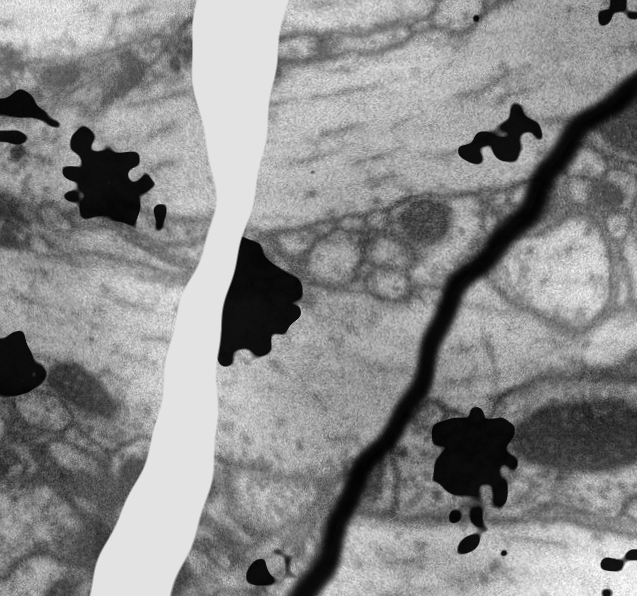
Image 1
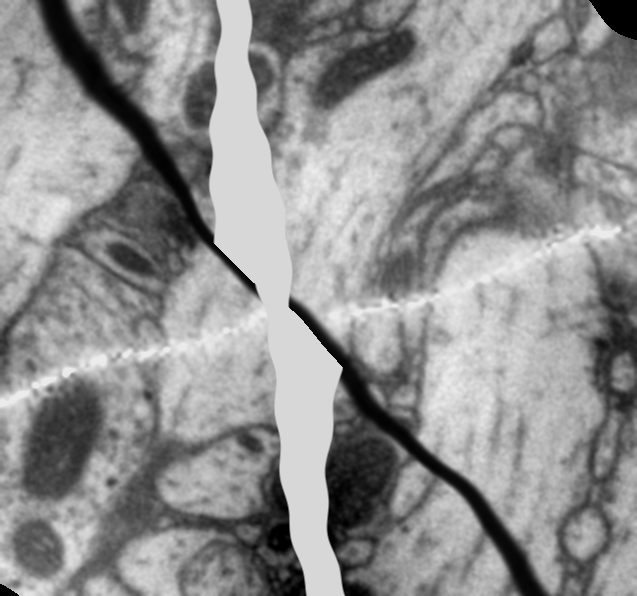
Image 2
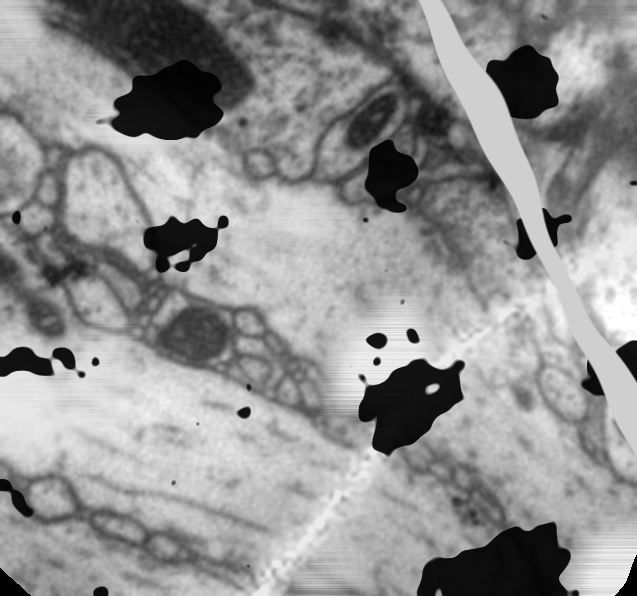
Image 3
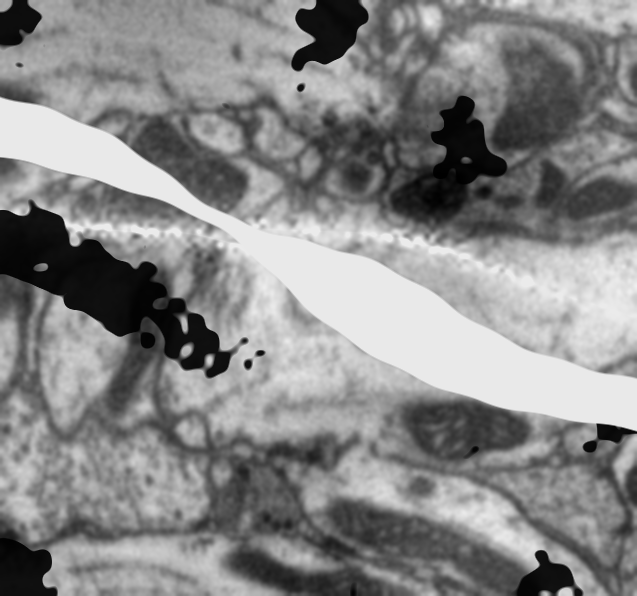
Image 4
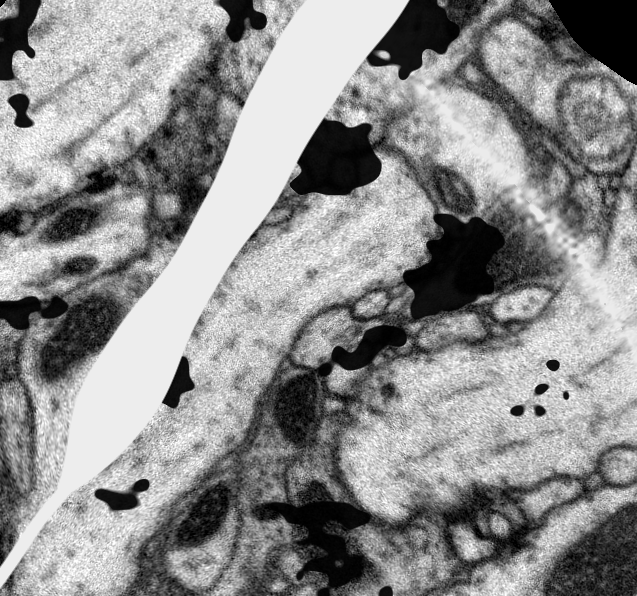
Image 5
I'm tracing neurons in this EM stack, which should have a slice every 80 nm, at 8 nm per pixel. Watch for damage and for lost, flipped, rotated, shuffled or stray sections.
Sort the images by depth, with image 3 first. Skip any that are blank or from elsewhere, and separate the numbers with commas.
3, 1, 2, 5, 4

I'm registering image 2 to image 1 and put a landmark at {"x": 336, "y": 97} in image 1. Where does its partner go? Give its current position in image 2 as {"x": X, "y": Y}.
{"x": 562, "y": 384}

